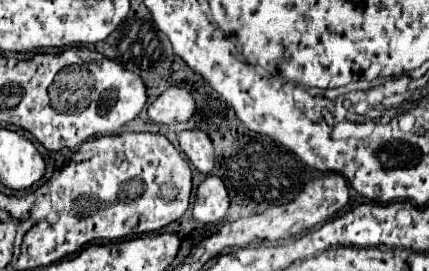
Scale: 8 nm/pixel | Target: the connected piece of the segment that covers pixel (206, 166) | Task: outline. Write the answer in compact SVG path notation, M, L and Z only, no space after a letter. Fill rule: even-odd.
M189 129L179 135L179 145L189 161L201 173L211 173L213 169L213 143L201 129Z

